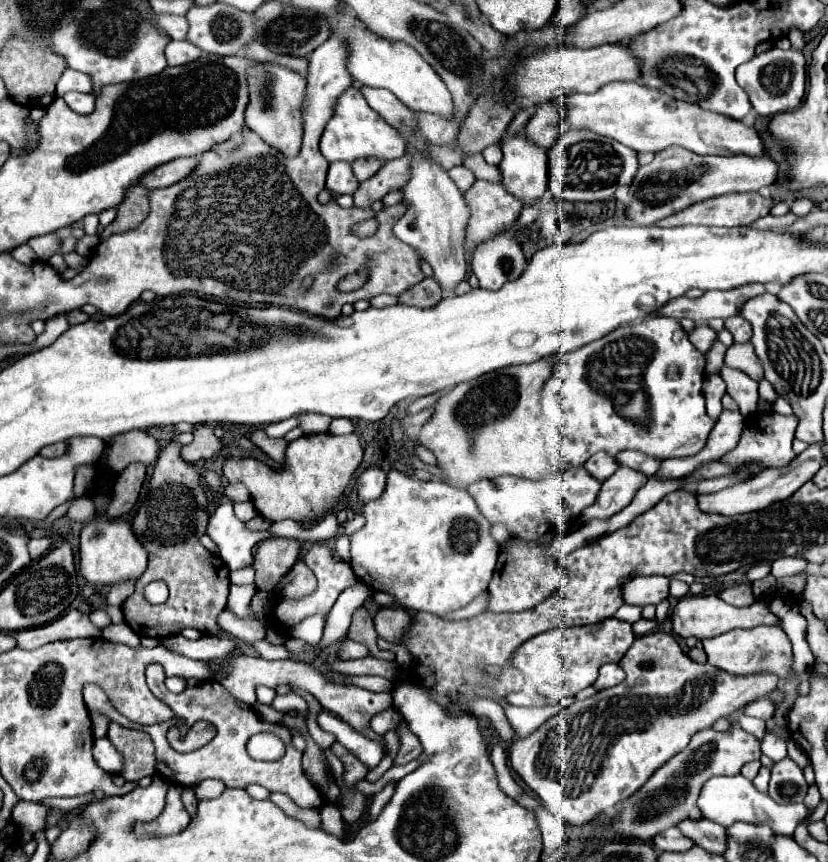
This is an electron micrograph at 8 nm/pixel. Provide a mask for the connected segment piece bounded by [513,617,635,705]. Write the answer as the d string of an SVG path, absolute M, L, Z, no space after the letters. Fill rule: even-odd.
M609 617L601 623L585 627L551 629L523 643L523 647L519 647L513 655L513 665L525 675L523 693L533 697L537 705L557 705L561 697L577 695L577 691L593 685L599 675L599 667L621 659L631 647L633 639L635 635L631 623L617 617Z

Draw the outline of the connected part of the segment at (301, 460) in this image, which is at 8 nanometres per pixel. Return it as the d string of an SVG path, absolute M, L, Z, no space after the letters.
M331 433L303 435L289 443L289 447L285 451L285 463L281 469L273 469L255 457L241 457L241 459L231 457L223 463L223 475L227 477L229 483L243 481L247 485L247 489L251 493L251 501L263 519L267 519L271 523L283 521L283 519L293 519L299 523L313 523L321 515L325 515L329 509L335 507L335 503L341 499L345 487L349 485L355 469L359 467L361 459L363 459L363 447L355 433L351 433L351 435L331 435Z

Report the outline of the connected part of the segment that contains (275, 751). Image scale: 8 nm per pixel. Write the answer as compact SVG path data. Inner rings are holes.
M262 732L247 741L247 753L259 761L277 761L283 757L285 743L272 733Z

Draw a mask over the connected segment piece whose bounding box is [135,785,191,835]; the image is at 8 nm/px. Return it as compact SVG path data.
M171 785L169 793L167 793L167 805L165 805L163 813L157 817L157 821L153 821L149 825L135 825L135 831L149 833L149 835L161 835L161 833L171 835L171 833L183 831L183 827L187 827L191 817L181 803L181 791L183 791L181 785Z

